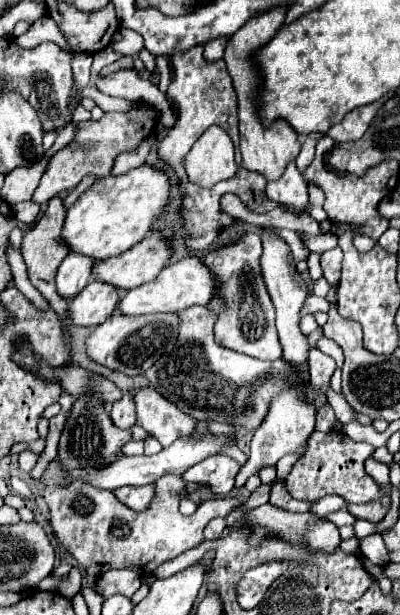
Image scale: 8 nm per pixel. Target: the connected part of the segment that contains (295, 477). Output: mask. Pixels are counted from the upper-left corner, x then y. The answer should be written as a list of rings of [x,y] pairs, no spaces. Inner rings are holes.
[[[313,431],[313,435],[309,437],[307,453],[293,465],[291,473],[285,479],[287,491],[293,499],[299,501],[317,501],[331,493],[337,493],[347,503],[369,503],[383,499],[383,489],[373,481],[373,477],[367,475],[364,467],[366,459],[373,451],[373,445],[353,441],[343,433]]]

